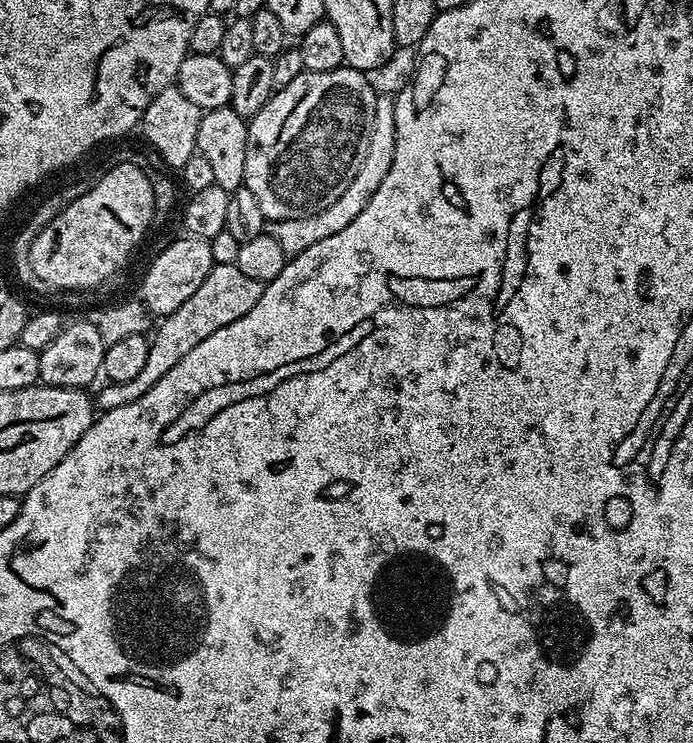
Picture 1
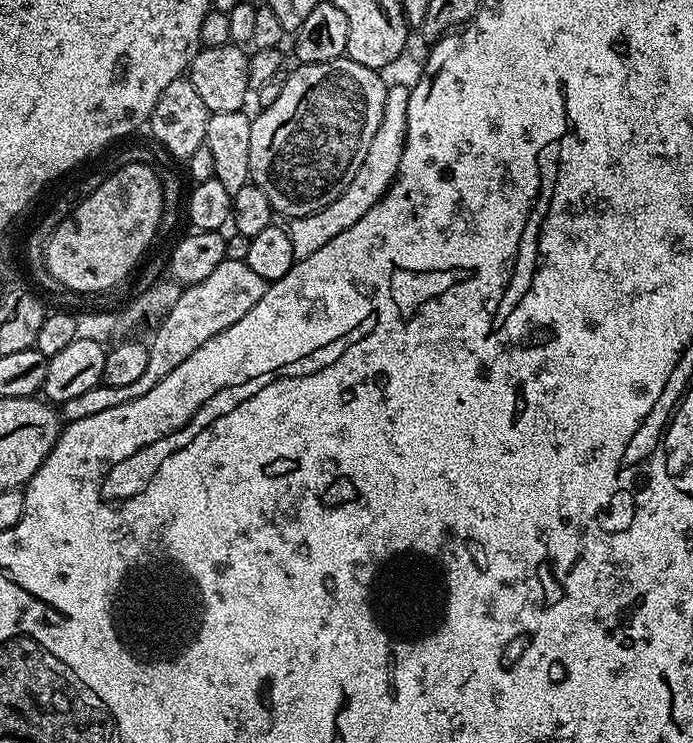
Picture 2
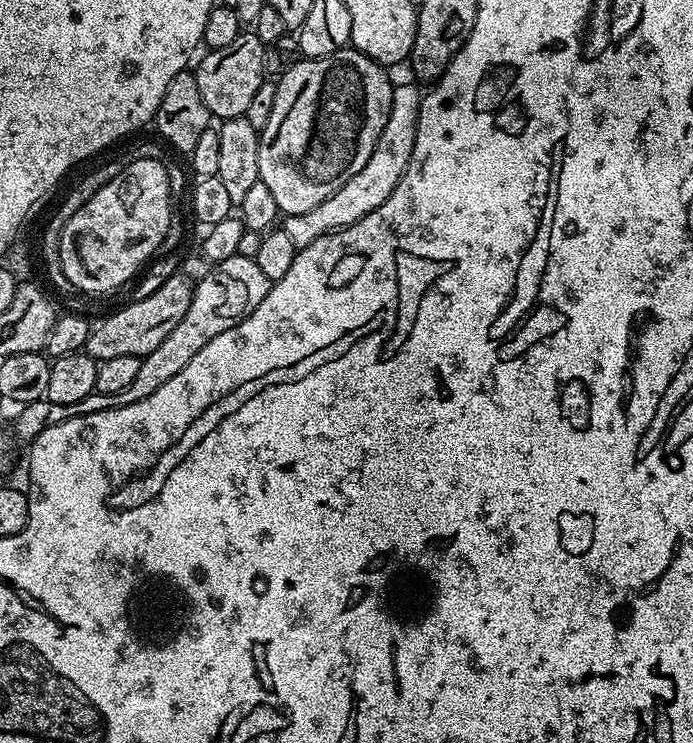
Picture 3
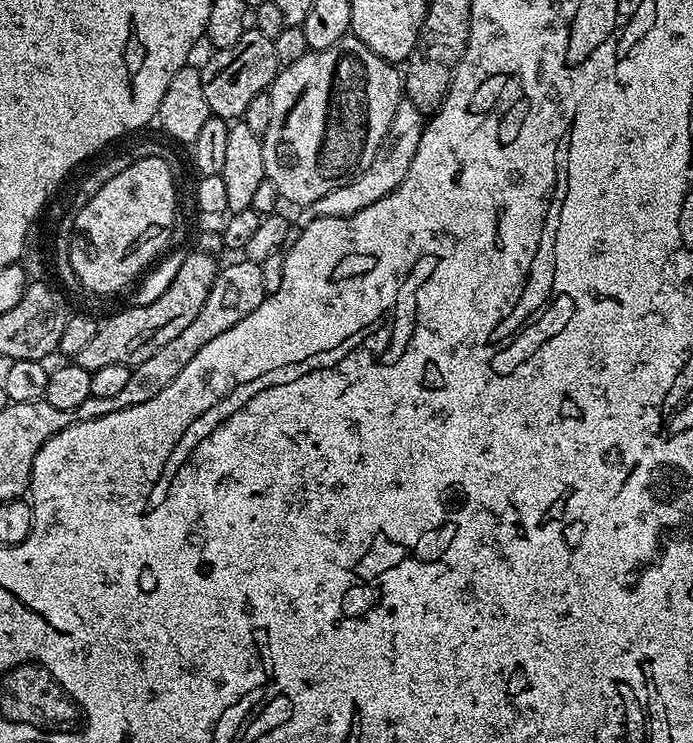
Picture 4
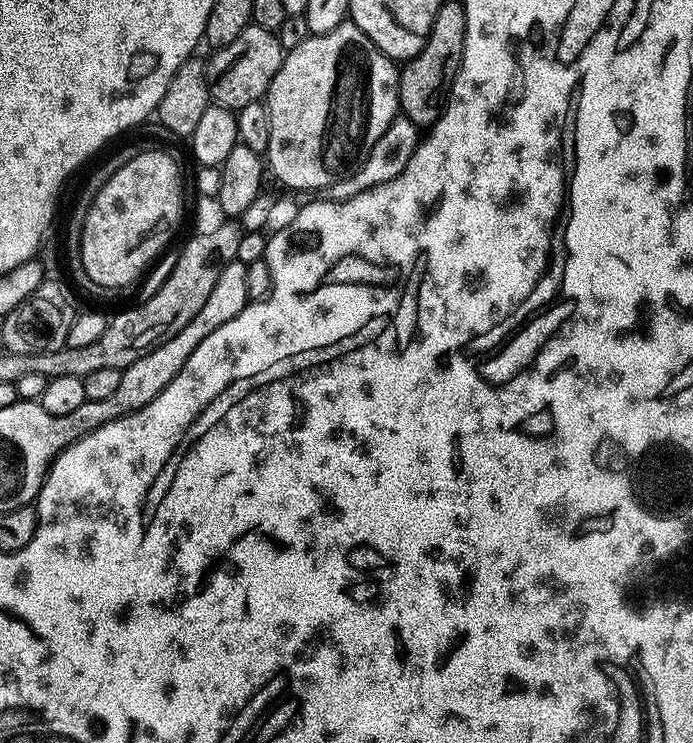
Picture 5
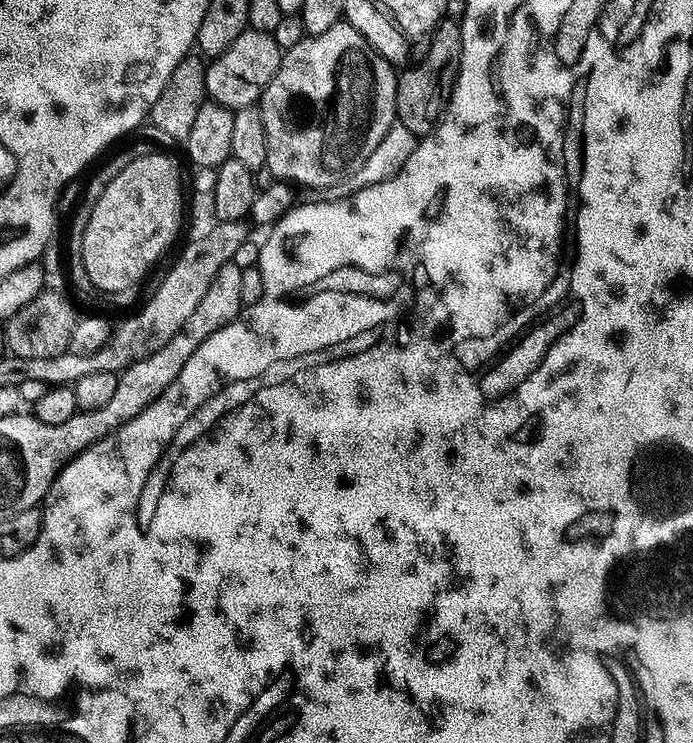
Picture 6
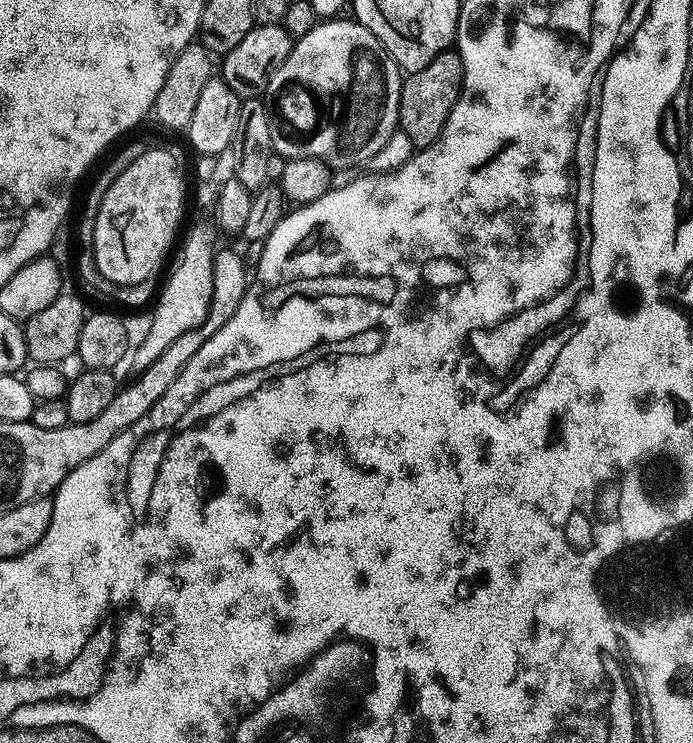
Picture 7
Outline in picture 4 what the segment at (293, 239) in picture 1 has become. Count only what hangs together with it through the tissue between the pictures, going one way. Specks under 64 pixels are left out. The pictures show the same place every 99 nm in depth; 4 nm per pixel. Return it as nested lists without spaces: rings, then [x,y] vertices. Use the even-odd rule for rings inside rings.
[[[407,98],[401,99],[398,110],[394,110],[394,118],[390,118],[390,130],[386,130],[370,166],[366,166],[366,170],[362,170],[362,174],[355,176],[348,184],[338,186],[322,194],[322,198],[303,205],[299,209],[299,223],[306,225],[318,218],[349,216],[358,210],[366,210],[366,206],[378,202],[378,198],[393,192],[406,178],[410,162],[414,162],[414,153],[418,151],[418,142],[422,142],[425,123],[426,118],[418,110],[418,106],[414,106],[414,102],[410,102]]]

